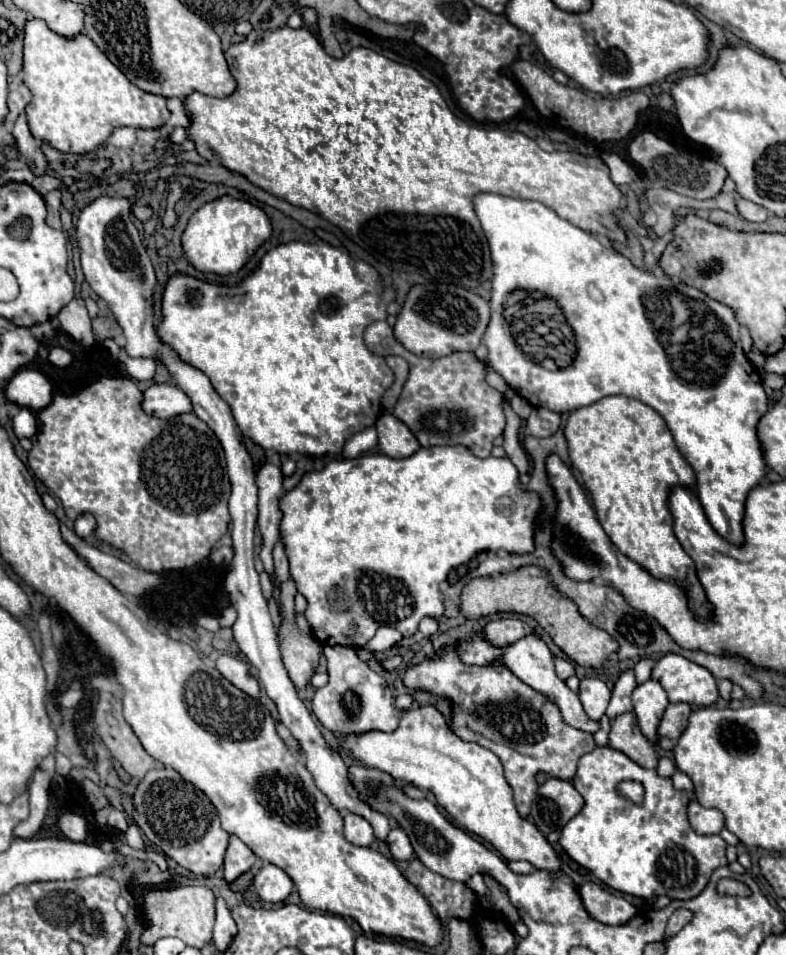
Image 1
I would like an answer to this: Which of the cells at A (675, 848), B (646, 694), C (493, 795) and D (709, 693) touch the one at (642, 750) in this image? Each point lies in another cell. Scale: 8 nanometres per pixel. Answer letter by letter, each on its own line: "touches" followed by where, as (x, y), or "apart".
A: touches (630, 758)
B: touches (641, 729)
C: apart
D: apart

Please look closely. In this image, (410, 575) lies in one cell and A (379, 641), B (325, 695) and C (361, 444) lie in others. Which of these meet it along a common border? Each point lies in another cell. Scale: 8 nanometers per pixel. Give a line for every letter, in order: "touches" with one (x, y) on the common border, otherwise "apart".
A: touches (387, 626)
B: touches (339, 644)
C: touches (356, 456)

